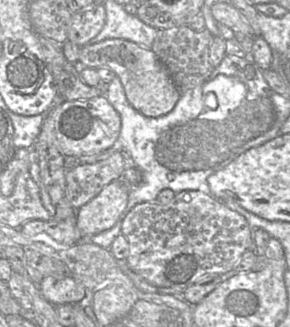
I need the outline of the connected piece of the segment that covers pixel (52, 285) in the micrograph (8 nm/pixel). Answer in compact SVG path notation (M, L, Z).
M71 276L64 278L45 277L38 286L42 296L55 306L77 304L86 295L84 286L78 284Z

